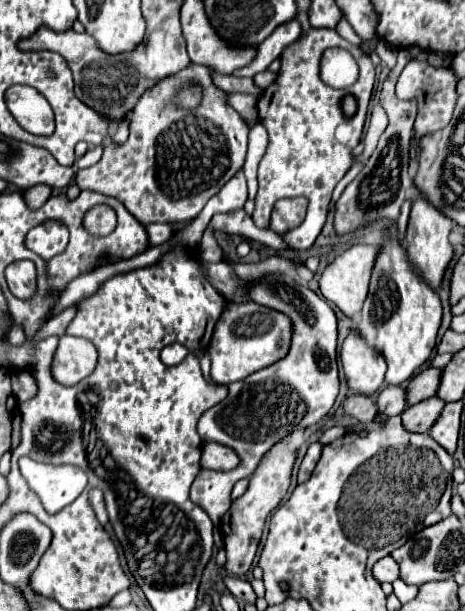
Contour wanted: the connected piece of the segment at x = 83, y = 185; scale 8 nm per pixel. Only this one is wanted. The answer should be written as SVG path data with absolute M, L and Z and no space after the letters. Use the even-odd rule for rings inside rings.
M193 64L191 68L161 80L143 100L139 100L133 116L130 118L130 133L125 144L107 146L101 160L89 168L77 172L77 186L81 190L95 190L107 196L117 198L141 224L153 222L187 222L193 220L207 200L219 192L219 188L229 182L235 172L243 166L247 156L247 134L249 128L245 120L231 106L225 104L225 92L211 84L211 76L207 66ZM183 84L199 84L201 86L201 102L195 108L181 108L171 98L177 88Z

